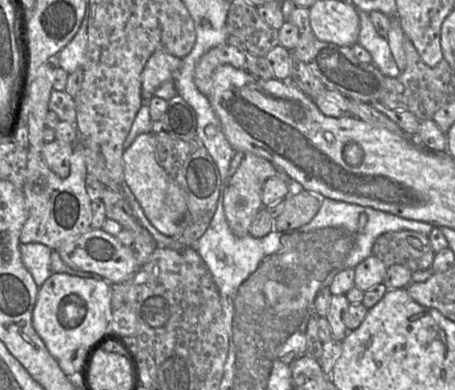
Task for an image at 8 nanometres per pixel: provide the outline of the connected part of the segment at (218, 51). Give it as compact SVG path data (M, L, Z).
M225 43L210 49L199 59L194 70L195 84L202 94L209 96L213 73L224 64L247 70L245 54L236 46Z

